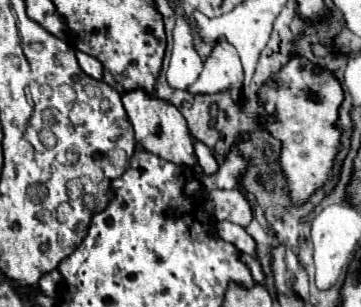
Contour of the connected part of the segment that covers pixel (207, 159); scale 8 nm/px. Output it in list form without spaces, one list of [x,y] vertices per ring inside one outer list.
[[[194,140],[194,146],[196,146],[196,152],[198,152],[198,162],[200,162],[202,170],[206,174],[214,174],[218,170],[218,164],[216,164],[216,158],[214,158],[212,150],[206,148],[204,144],[198,144],[198,140]]]

